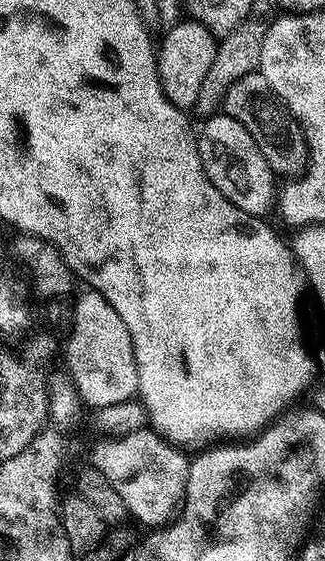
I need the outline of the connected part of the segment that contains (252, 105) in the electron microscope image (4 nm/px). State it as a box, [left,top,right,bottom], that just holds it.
[220,71,306,175]

